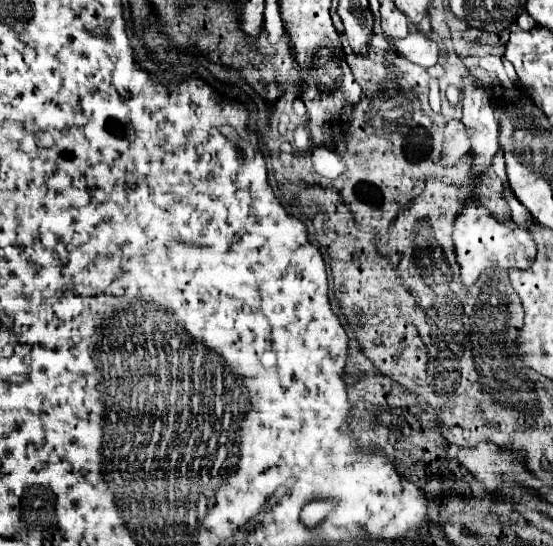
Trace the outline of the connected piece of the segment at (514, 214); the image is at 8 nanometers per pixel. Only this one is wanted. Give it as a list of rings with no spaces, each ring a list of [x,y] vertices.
[[[505,185],[505,199],[507,199],[507,205],[509,205],[509,209],[511,209],[511,219],[513,219],[519,227],[523,227],[525,221],[531,219],[531,215],[529,215],[529,211],[519,203],[519,199],[513,195],[513,191],[511,191],[509,185]]]

